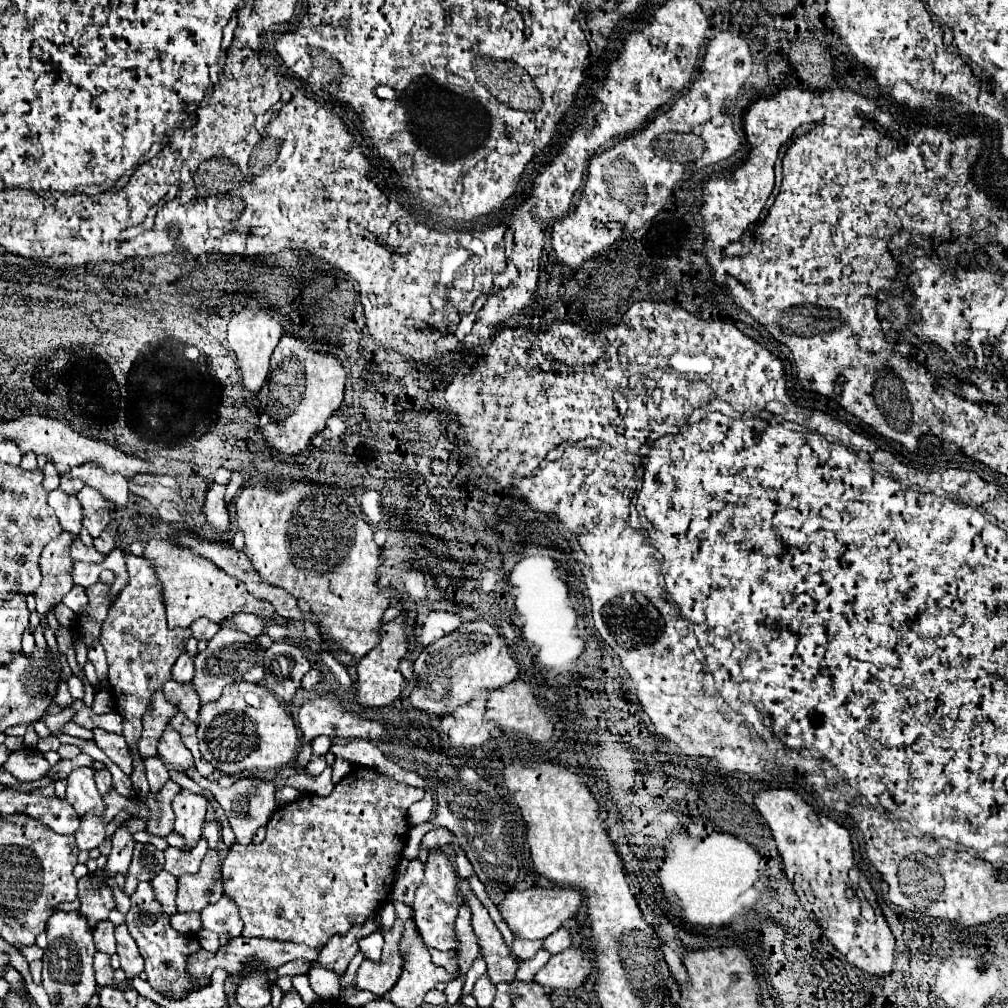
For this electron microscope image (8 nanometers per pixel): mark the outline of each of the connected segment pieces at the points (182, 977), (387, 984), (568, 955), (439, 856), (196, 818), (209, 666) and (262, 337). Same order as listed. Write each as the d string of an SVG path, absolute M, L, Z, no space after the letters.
M139 882L137 890L131 894L131 908L125 916L125 922L139 946L141 956L145 958L147 982L157 992L173 992L173 996L187 992L189 976L185 974L185 960L199 948L199 938L195 934L181 934L169 926L169 916L161 910L161 904L155 900L149 882Z
M397 920L391 930L381 930L385 936L385 946L381 954L381 962L373 964L365 960L355 978L357 990L369 990L377 998L387 994L399 978L401 972L401 956L399 956L399 940L401 940L401 922Z
M567 948L565 952L551 956L551 960L535 974L535 982L551 990L567 990L583 984L591 972L591 956L585 948Z
M433 850L429 854L427 866L425 866L425 878L423 884L415 892L415 922L421 932L421 938L425 946L437 948L437 950L453 950L457 948L457 938L455 938L455 918L457 910L461 906L461 898L457 892L457 870L453 860L439 850Z
M183 790L175 798L173 810L175 810L175 832L179 836L183 836L185 844L189 848L195 848L201 838L201 832L203 832L207 800L189 790Z
M223 622L219 634L207 644L207 648L203 652L199 652L195 656L193 688L197 690L201 704L217 700L227 684L259 682L263 678L263 652L265 652L265 648L255 644L253 638L245 638L241 632L233 630L233 626L229 626L229 622Z
M241 310L239 314L235 314L231 318L231 322L229 322L229 344L237 356L237 364L239 364L241 374L243 374L245 390L261 390L261 386L265 384L265 380L269 376L269 358L271 358L281 336L283 336L281 324L263 312L253 314L249 310Z

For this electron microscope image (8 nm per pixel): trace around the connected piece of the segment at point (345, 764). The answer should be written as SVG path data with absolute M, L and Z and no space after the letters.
M336 757L332 768L332 780L334 784L340 782L343 779L343 776L348 776L352 771L351 763L341 757Z

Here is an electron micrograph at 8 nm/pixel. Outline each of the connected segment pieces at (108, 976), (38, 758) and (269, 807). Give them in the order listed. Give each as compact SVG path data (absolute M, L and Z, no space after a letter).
M95 952L95 978L97 978L97 986L99 988L117 988L121 992L125 992L125 984L117 984L115 976L113 976L113 966L109 962L109 956L103 952Z
M17 750L11 752L3 768L15 776L19 782L33 782L43 778L49 772L49 762L35 750Z
M192 766L187 770L186 775L189 778L193 778L195 782L199 782L203 788L211 790L211 794L217 798L217 802L223 806L223 810L227 812L227 818L229 818L229 826L233 828L235 832L235 844L249 844L253 840L253 834L257 832L257 828L265 826L269 822L269 818L273 816L275 812L275 784L273 784L273 778L267 776L267 774L261 774L261 778L241 778L237 780L231 788L221 788L217 782L211 782L209 778L203 778L195 767Z

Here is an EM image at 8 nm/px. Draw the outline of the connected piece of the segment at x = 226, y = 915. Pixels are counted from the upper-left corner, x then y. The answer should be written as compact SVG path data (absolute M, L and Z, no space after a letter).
M221 898L219 902L207 906L201 912L201 926L227 938L237 938L243 930L239 910L233 902L229 902L229 898Z

